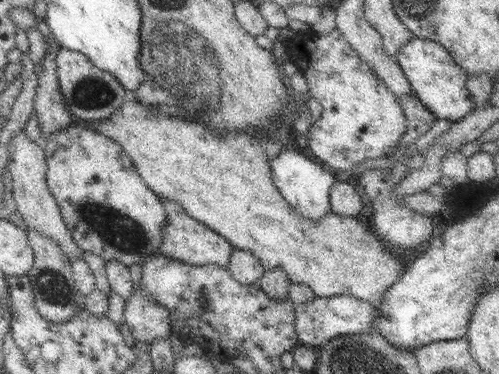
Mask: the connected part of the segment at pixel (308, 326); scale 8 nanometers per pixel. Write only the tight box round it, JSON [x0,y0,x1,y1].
[294,295,377,347]

